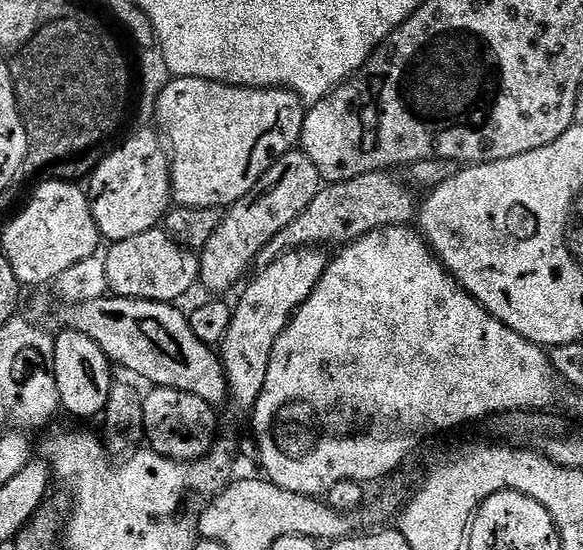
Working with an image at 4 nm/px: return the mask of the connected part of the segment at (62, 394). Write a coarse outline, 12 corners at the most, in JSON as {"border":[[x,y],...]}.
{"border":[[55,336],[60,406],[103,416],[113,364],[90,337]]}

